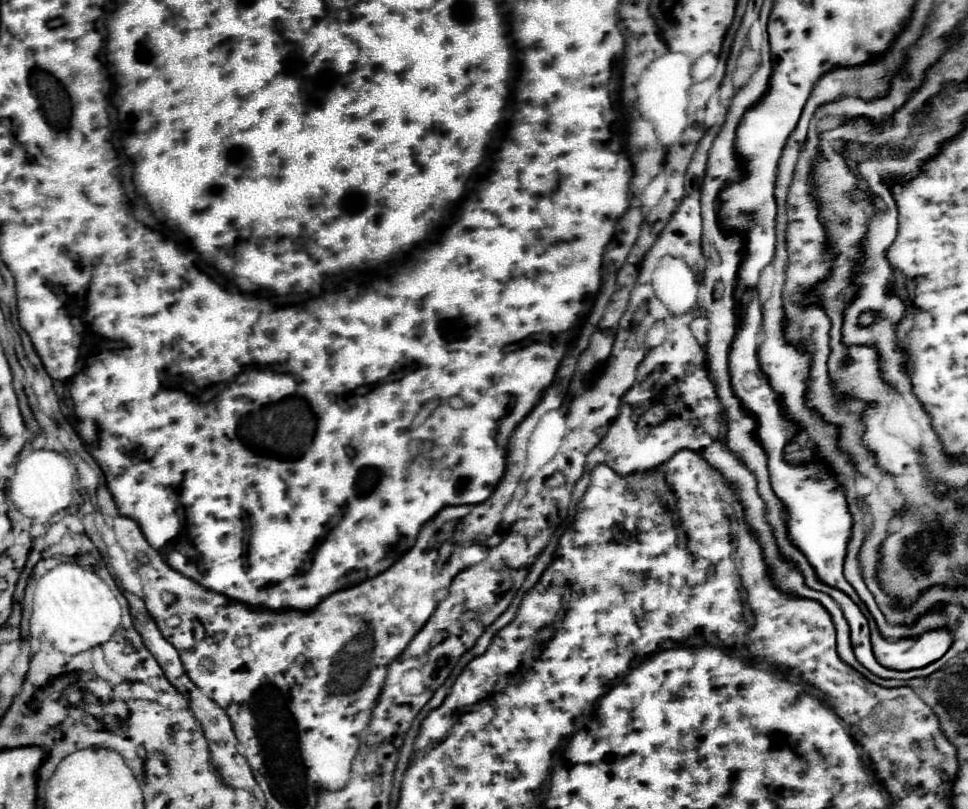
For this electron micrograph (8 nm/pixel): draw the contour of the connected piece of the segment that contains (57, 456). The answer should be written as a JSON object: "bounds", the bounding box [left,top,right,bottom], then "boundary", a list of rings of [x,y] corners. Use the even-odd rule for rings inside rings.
{"bounds":[10,449,76,523],"boundary":[[[48,449],[34,451],[28,457],[18,459],[14,465],[14,473],[10,479],[10,501],[22,515],[38,523],[44,523],[54,513],[66,509],[72,503],[74,475],[76,475],[76,465],[66,453],[48,451]]]}

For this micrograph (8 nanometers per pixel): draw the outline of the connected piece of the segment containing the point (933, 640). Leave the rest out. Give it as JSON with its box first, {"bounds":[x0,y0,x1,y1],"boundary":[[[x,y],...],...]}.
{"bounds":[870,621,952,669],"boundary":[[[874,621],[870,625],[870,631],[872,631],[872,649],[876,659],[884,667],[892,669],[924,667],[940,659],[952,643],[952,633],[948,627],[924,631],[920,637],[904,637],[896,641],[882,637]]]}

